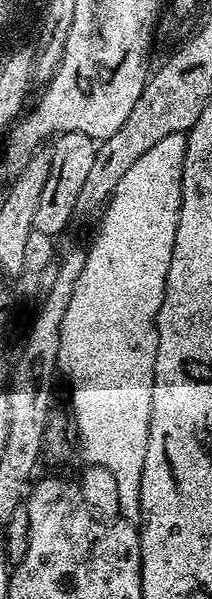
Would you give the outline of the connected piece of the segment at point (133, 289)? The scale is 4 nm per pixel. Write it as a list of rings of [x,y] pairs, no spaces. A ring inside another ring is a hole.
[[[175,134],[159,140],[149,152],[145,152],[116,184],[105,209],[102,211],[103,223],[99,226],[99,232],[95,243],[87,250],[85,268],[77,279],[77,286],[73,291],[73,297],[69,300],[69,308],[65,308],[65,320],[61,320],[61,332],[59,333],[59,365],[58,369],[71,381],[71,410],[75,413],[73,426],[79,429],[77,442],[83,445],[84,463],[107,468],[113,472],[117,480],[118,495],[120,496],[119,514],[122,521],[139,524],[143,521],[141,512],[141,472],[145,468],[145,452],[149,440],[149,424],[151,423],[151,405],[153,404],[153,388],[151,383],[155,380],[155,361],[157,360],[157,328],[155,321],[159,315],[159,309],[163,303],[165,292],[165,280],[169,272],[169,260],[173,256],[173,244],[177,236],[177,220],[181,212],[181,200],[183,199],[183,165],[185,164],[185,152],[187,151],[187,134]]]

